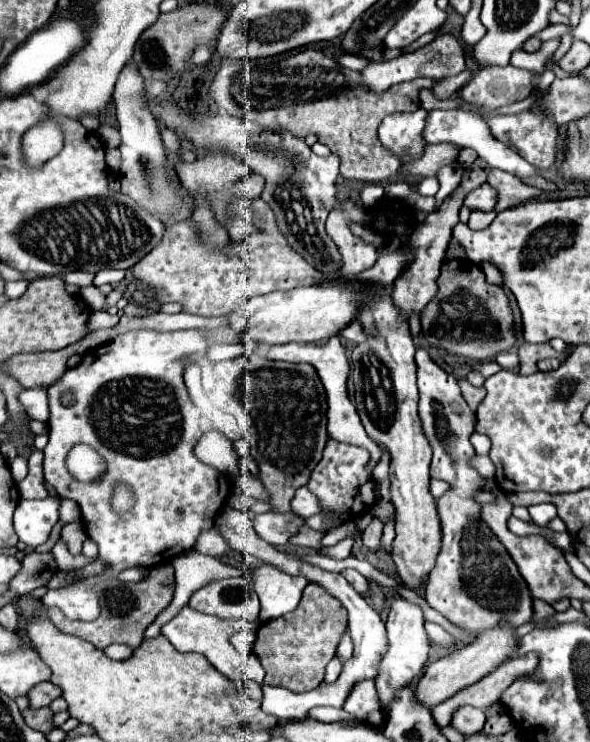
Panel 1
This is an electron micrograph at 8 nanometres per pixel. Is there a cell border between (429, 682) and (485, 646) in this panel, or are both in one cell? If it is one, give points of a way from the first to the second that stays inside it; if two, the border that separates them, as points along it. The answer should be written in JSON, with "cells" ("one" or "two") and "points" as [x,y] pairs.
{"cells":"one","points":[[445,680]]}

